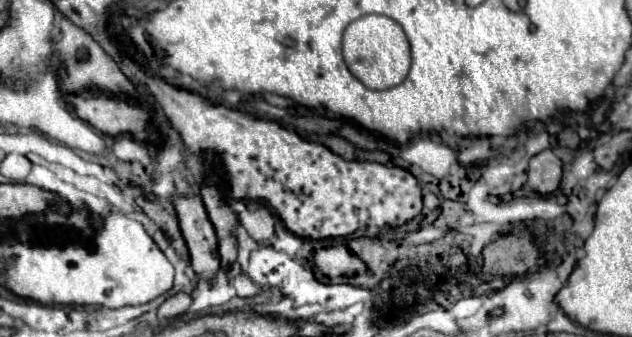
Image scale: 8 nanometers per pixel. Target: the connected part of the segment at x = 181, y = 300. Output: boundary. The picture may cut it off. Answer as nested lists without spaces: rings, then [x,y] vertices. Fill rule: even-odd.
[[[176,294],[176,296],[170,296],[160,308],[158,308],[158,320],[164,320],[164,318],[176,318],[180,314],[186,312],[186,308],[190,306],[190,296],[188,294]]]

